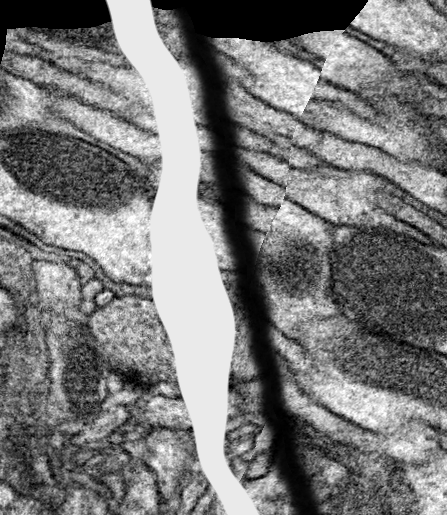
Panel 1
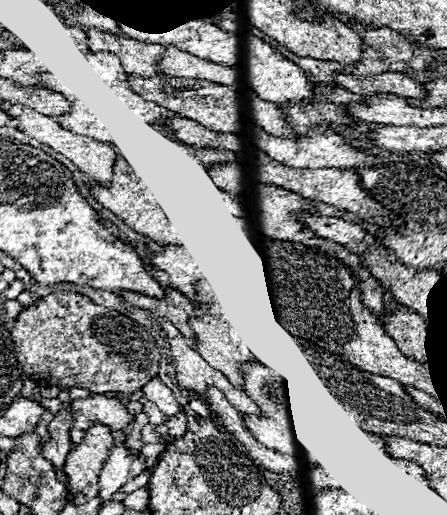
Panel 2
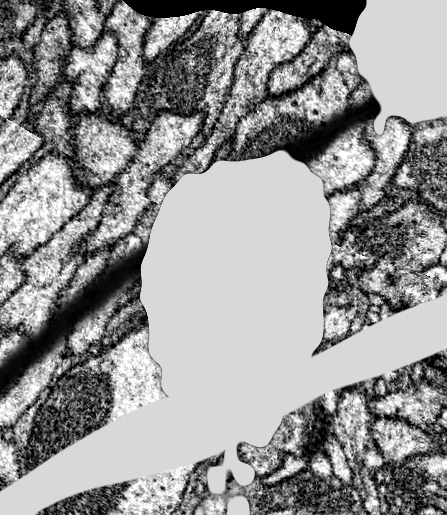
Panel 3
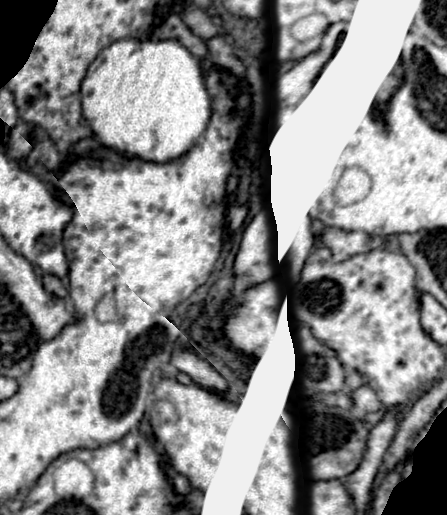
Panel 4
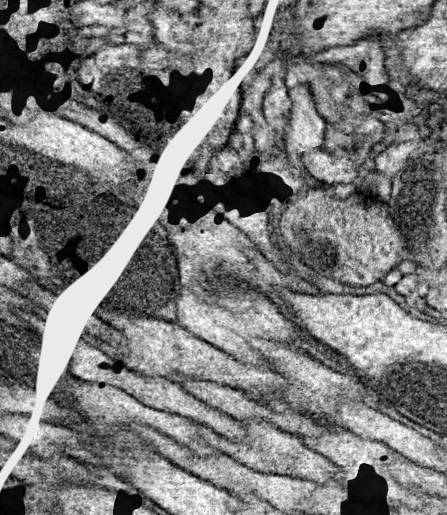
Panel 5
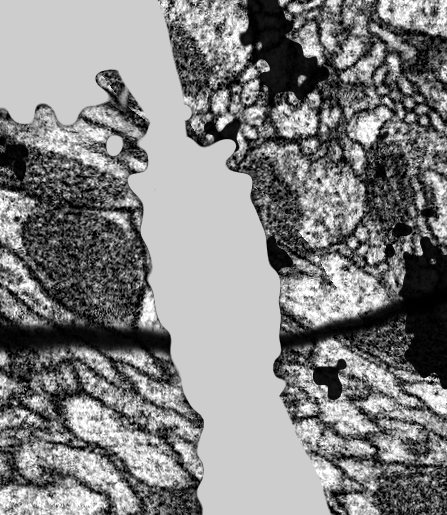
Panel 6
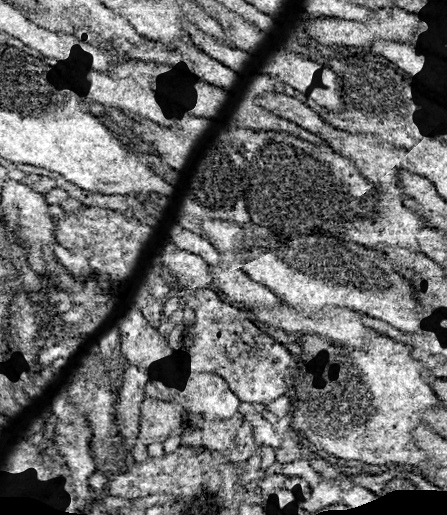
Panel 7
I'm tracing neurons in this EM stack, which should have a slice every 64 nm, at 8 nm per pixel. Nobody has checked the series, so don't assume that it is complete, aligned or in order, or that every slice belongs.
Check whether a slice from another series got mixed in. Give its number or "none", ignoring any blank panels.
4

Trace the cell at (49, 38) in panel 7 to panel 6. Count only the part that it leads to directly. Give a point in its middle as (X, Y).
(329, 353)

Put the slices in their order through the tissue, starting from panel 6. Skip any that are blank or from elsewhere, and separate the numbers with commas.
6, 2, 5, 1, 3, 7

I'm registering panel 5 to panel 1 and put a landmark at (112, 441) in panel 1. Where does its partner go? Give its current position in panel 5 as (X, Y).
(394, 132)

